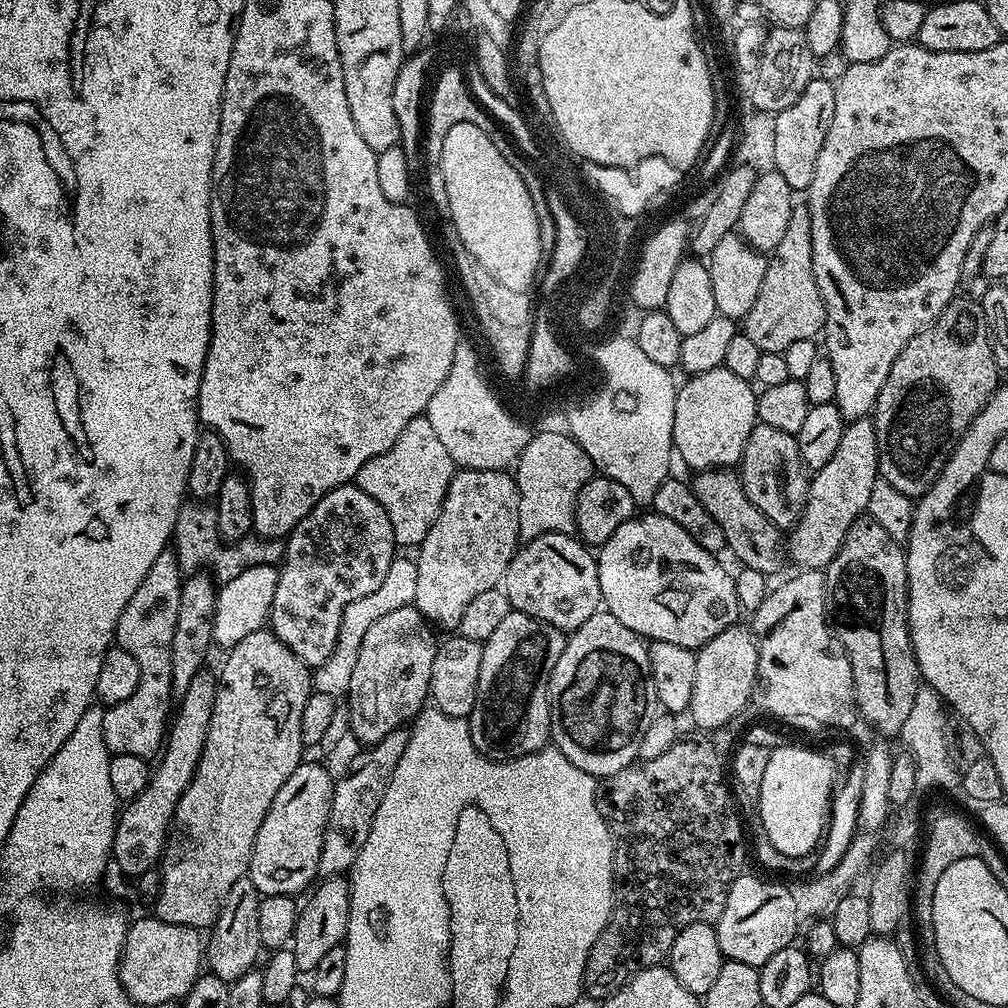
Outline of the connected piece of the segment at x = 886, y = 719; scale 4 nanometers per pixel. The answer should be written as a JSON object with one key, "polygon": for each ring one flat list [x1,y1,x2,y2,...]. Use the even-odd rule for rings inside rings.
{"polygon":[[865,514,846,530,846,538,838,550,838,554,833,558,824,572,824,605,828,607,828,623,832,629,833,636,836,637,837,644,844,649,848,655,848,661,852,667,852,677,854,678,854,690,856,691,856,707,862,720,868,724,873,724,880,732,885,732,885,737,895,737,900,731,904,721,909,717,910,710,913,709,915,695,922,687,920,671,916,655,912,649,912,639,908,633,908,558,901,541,890,536,886,529,876,522,872,516]]}

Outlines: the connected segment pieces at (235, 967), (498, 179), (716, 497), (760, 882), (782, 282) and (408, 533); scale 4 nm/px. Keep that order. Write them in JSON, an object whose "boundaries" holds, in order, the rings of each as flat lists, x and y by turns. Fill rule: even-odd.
{"boundaries":[[[245,878,230,886,230,894,226,894,226,902,215,924,211,925,207,933,208,940,206,936,206,968,211,975,231,982,242,978,242,974,246,974,251,968,257,967,261,959,260,952,262,953,258,938,258,906,261,899,252,880]],[[461,122,456,126,452,126,446,133,446,138,442,141,441,162,438,167,442,178,446,182,446,198,450,202,450,214,452,215,450,224,451,227,456,227,456,232,460,235,460,240,464,243,464,248,469,253,469,257,475,258,478,262,488,265,492,272,499,276,501,280,509,282,523,282,528,280,528,277,537,279,538,273,541,271,542,262,540,266,540,216,538,207,532,201,531,195,527,192,525,182,518,176,518,171,502,158,502,153,495,146,495,139,489,133,478,130,478,126,471,125,468,122]],[[700,470,695,473,695,476,696,480,691,481,694,494,698,498,698,502,702,502,702,506,706,506,706,510,713,516,714,522,718,522,718,526,722,526,727,551,729,553,732,551,741,560,739,563,743,567,758,570,763,576,769,578,775,577,775,572,783,570,784,560,786,564,786,544,782,539,781,529,768,521,766,514,762,514,762,510,758,510,758,506,754,506,754,502,750,502,750,498,746,498,746,490,742,486,739,475,732,470]],[[741,874,730,886,726,906,714,927,718,934,718,946,725,960,746,962,746,966,760,969,778,950,789,947,796,936,798,917,795,912,791,887,786,883,775,884,760,876]],[[793,207,790,222,782,234,782,242,767,257,766,274,754,306,744,315,742,332,752,339,761,352,783,353,794,342,816,340,824,331,826,306,814,278,812,235,807,207]],[[421,414,408,423,390,450,362,466,355,483,386,510,397,545,401,549,415,549,440,515,453,475,454,465,450,454,446,454,446,446,442,446,438,434,434,434,427,415]]]}

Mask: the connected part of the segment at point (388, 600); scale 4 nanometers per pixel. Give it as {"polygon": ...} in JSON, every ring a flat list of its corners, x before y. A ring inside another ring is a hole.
{"polygon":[[395,557,383,579,379,589,366,598,356,599,343,611,342,626,339,628,338,642,334,652,324,663,322,668,315,669,313,673,313,689,317,692,330,694,342,698,348,693,350,677,354,674,355,663,358,662,358,653,361,650,362,639,380,617,385,617,393,610,404,609,413,605,417,596,418,572,413,559]]}

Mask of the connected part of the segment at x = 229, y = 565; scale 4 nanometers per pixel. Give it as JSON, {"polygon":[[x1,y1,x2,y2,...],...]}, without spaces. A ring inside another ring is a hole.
{"polygon":[[194,500,182,504,180,507,178,518,175,520,172,546,181,571,190,574,209,566,214,571,215,579,219,583,238,578,242,571,250,569,251,566,278,566,283,563,284,553,287,549,283,539,255,535,237,540,227,546,222,545,215,507,209,503]]}

